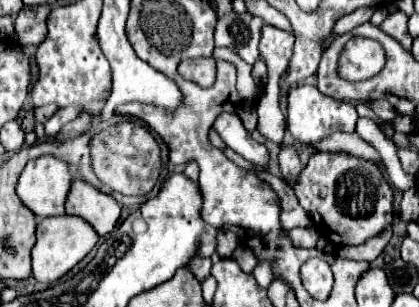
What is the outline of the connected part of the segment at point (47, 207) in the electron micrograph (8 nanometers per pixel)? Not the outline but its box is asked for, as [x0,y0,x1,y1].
[16,156,72,218]

